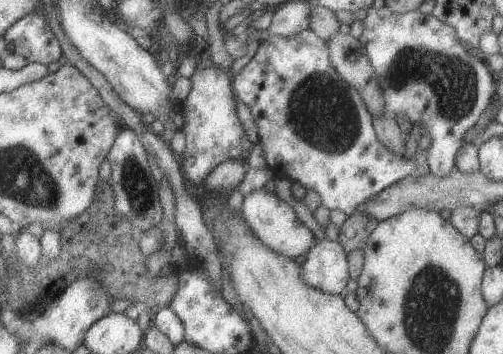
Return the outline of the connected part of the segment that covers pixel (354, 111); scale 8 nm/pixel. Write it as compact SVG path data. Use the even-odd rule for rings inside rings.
M309 28L289 37L265 33L253 57L233 78L233 91L237 101L249 107L267 168L277 178L287 178L315 191L320 203L328 210L337 209L348 216L361 202L388 185L405 176L422 176L429 171L428 149L417 149L407 158L395 155L381 145L372 126L372 115L361 96L338 76L329 63L328 43Z

